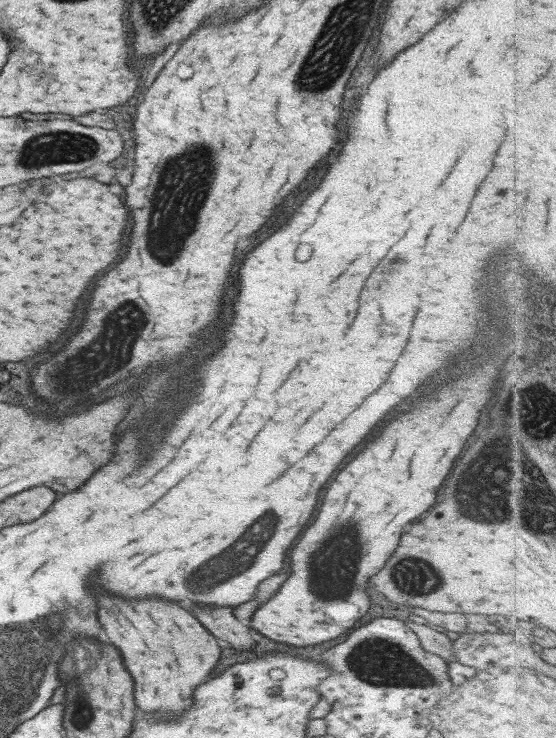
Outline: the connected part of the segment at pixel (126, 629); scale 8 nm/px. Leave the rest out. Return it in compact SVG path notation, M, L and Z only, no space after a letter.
M99 596L97 600L99 624L109 642L121 652L123 664L133 678L134 703L138 712L151 712L157 720L179 718L191 708L193 690L213 674L219 660L215 638L177 604L163 600L123 602L109 596Z

